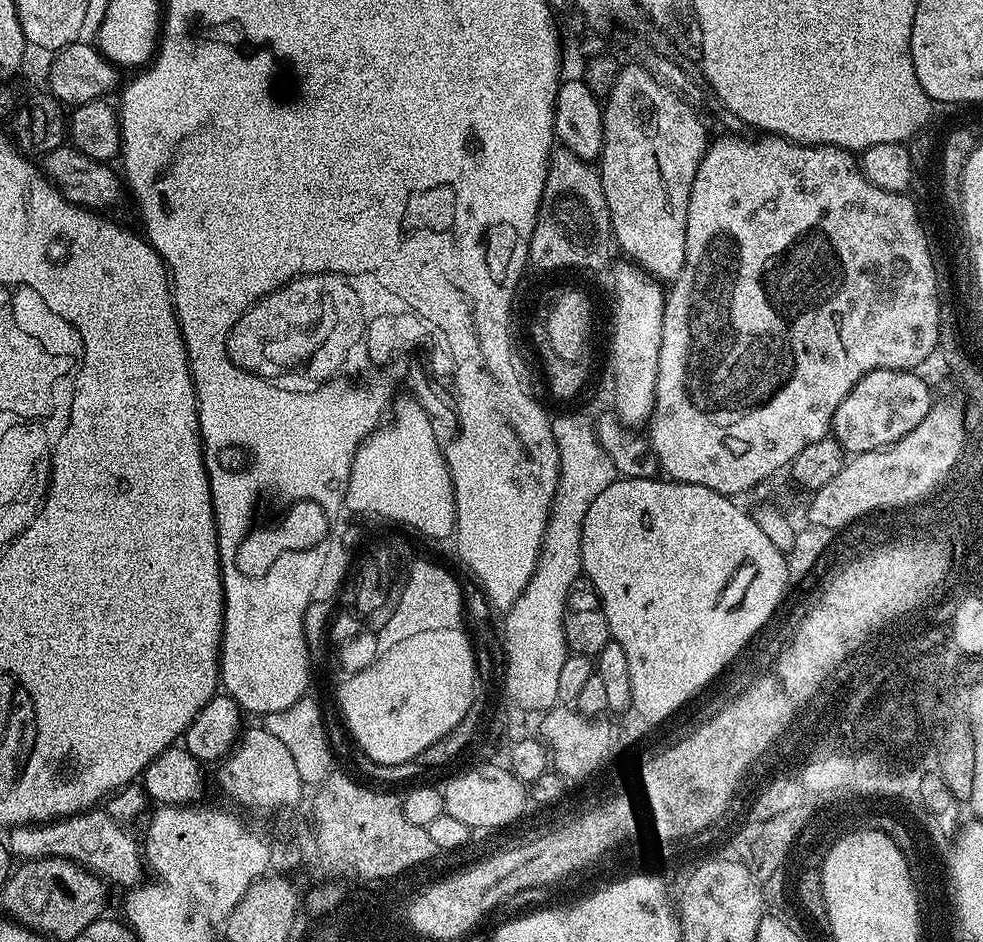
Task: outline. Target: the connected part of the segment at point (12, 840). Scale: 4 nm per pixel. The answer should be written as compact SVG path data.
M102 808L88 809L78 815L38 824L17 825L8 838L9 851L19 859L66 857L100 876L125 888L139 887L146 878L146 862L141 845L127 833L128 830L110 818Z

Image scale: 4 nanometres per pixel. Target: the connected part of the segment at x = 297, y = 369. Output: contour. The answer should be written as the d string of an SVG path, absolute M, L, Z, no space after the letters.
M321 272L318 275L300 276L299 279L290 281L289 284L283 284L281 288L275 288L272 292L265 294L261 300L257 300L256 303L251 304L251 306L249 306L249 308L247 308L247 310L245 310L245 312L243 312L238 318L238 322L232 325L232 329L230 330L230 334L226 341L228 345L228 357L242 370L252 372L256 376L262 376L265 378L280 378L276 376L297 376L297 378L303 378L306 373L308 373L308 362L312 362L312 356L308 356L308 344L310 344L310 342L314 344L314 340L316 340L316 336L310 336L310 320L312 320L312 316L314 316L316 312L326 312L328 306L342 306L342 302L354 302L354 294L350 296L346 288L348 288L348 286L342 282L342 274L336 272Z

